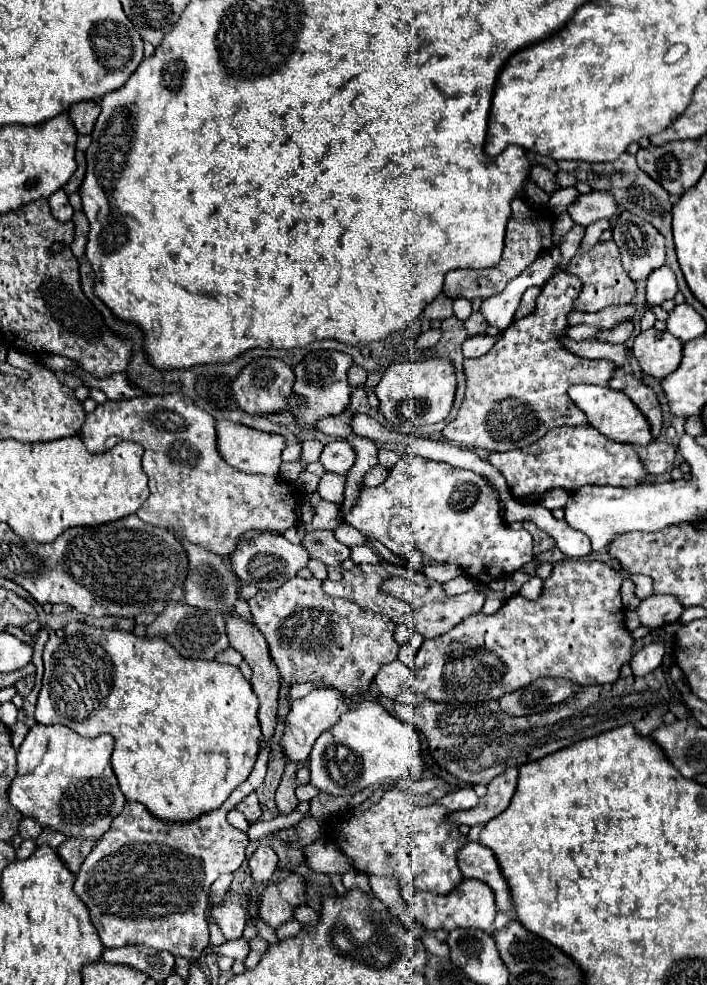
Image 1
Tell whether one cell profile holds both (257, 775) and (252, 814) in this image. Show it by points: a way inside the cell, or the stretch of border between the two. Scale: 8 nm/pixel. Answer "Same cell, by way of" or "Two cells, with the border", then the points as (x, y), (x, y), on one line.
Two cells, with the border (235, 809), (235, 807), (237, 807), (237, 805), (241, 803), (241, 801), (244, 801), (251, 793), (255, 792)

